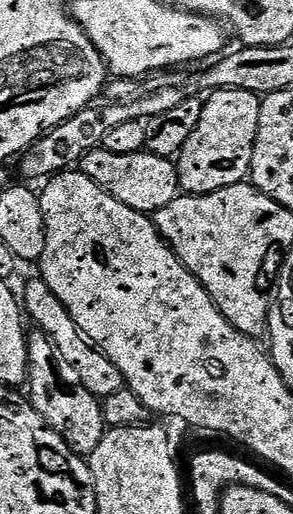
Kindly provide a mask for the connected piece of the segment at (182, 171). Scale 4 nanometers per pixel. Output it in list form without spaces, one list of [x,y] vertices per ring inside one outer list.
[[[224,89],[210,92],[206,96],[201,109],[201,121],[197,121],[197,129],[193,129],[193,137],[189,137],[189,141],[185,141],[185,145],[177,156],[179,186],[186,194],[208,195],[217,189],[225,189],[229,185],[242,183],[250,176],[253,149],[259,128],[260,102],[260,96],[245,89]]]

